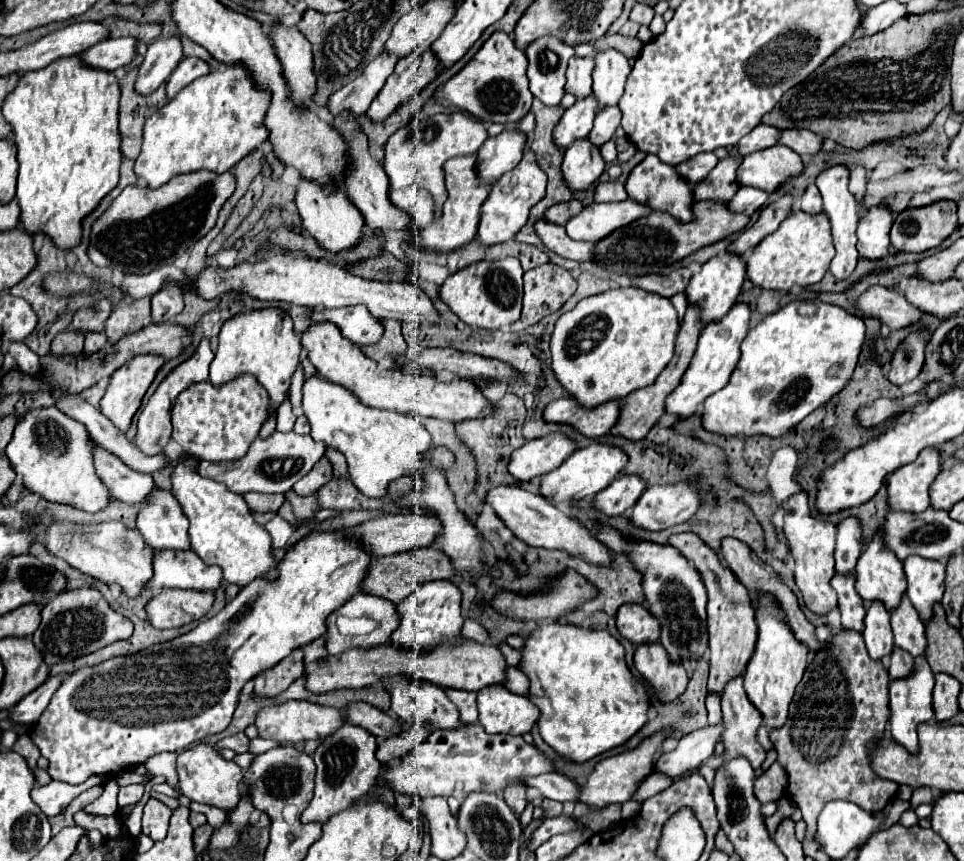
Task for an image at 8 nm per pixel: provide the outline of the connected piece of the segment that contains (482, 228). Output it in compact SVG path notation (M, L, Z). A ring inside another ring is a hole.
M526 146L522 162L514 170L506 172L500 180L496 180L492 184L490 196L482 204L482 218L480 218L478 236L476 236L478 244L480 246L492 246L492 244L502 244L502 242L516 238L516 234L520 232L520 228L528 220L530 208L544 198L546 180L548 180L546 174L534 162L534 152L530 150L530 146Z

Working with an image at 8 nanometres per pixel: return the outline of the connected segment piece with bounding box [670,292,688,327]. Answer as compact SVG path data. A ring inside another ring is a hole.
M684 292L678 293L674 296L672 296L672 298L670 298L670 301L673 304L674 308L677 310L678 321L679 321L679 325L680 325L679 327L681 327L683 318L684 318L684 314L688 307L686 295L684 294Z

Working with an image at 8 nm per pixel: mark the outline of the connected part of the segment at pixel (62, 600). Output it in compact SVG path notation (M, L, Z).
M84 586L76 590L64 590L58 594L44 610L42 624L34 632L34 646L42 652L48 666L56 662L70 662L74 658L92 654L112 642L126 640L132 636L132 622L110 608L104 596L94 586Z

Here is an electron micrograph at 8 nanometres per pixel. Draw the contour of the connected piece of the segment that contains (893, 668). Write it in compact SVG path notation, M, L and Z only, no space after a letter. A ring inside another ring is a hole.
M894 648L892 656L888 660L888 676L890 676L890 682L908 676L910 670L914 670L914 658L910 654L906 654L904 650Z

